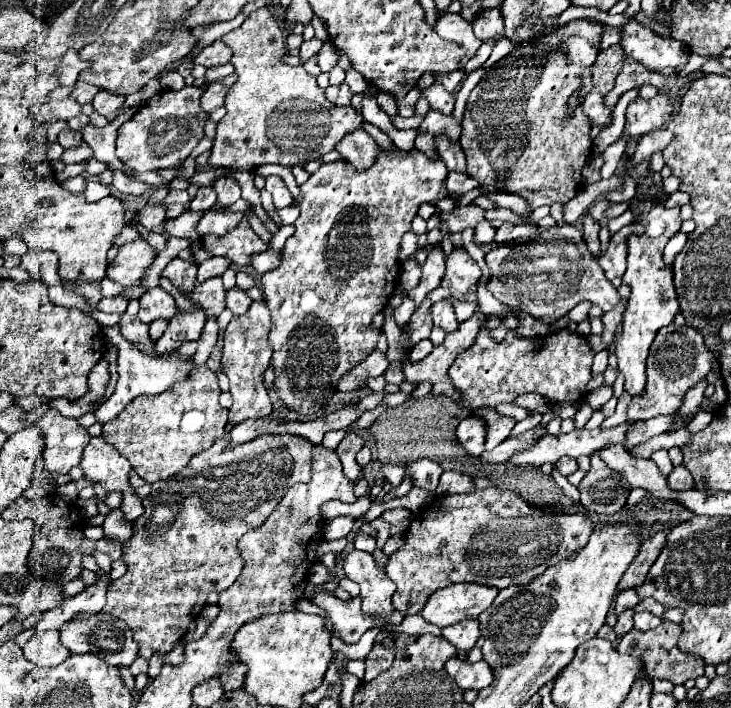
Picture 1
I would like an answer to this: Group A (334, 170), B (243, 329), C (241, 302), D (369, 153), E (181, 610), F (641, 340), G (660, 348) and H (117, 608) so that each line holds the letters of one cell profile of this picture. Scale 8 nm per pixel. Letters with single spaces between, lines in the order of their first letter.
A
B
C
D
E H
F
G

